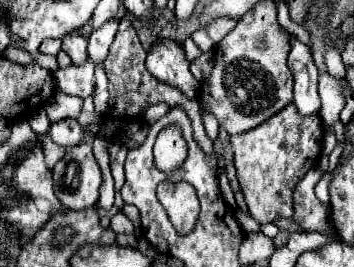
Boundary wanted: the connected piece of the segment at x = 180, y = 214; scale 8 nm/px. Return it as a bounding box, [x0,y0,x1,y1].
[158,181,200,233]

